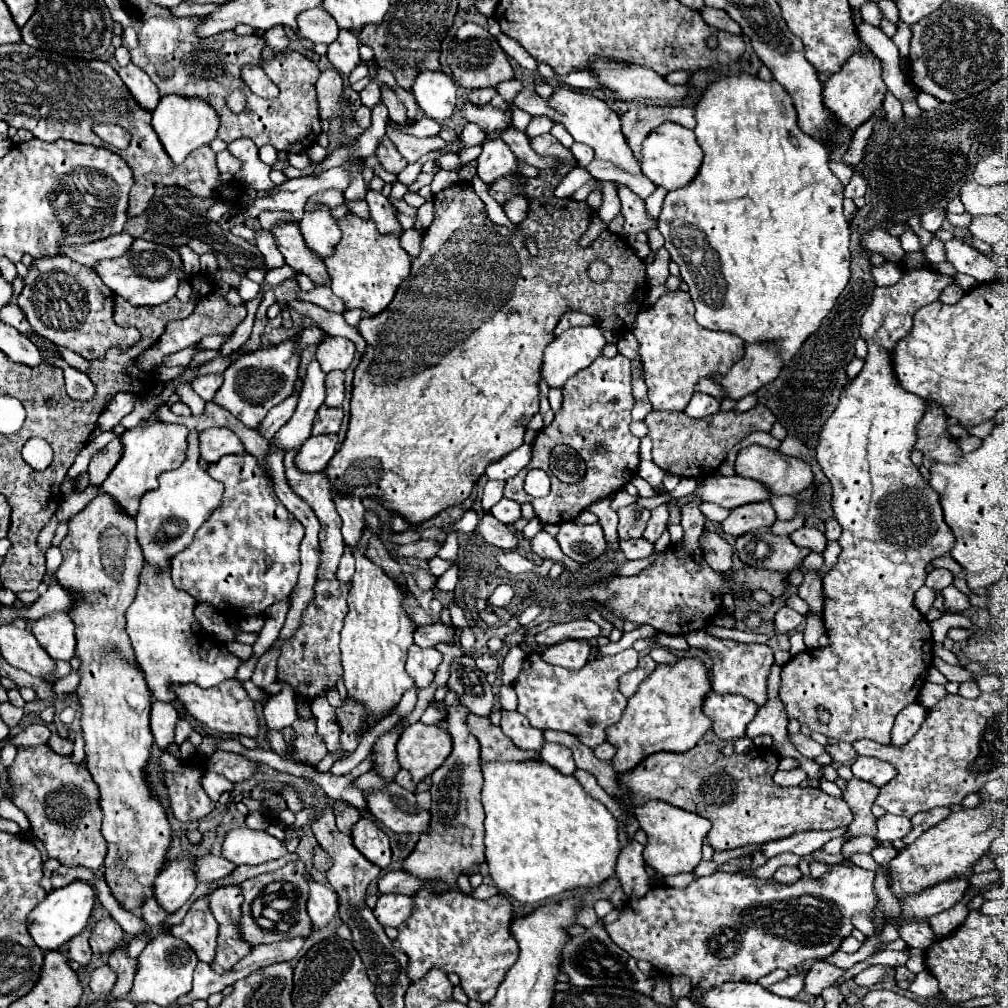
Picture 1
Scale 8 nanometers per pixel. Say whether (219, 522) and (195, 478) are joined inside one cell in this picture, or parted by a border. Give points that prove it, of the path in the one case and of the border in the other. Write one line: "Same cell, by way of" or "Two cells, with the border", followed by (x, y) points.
Two cells, with the border (188, 546), (194, 540), (195, 532), (202, 528), (202, 525), (211, 517), (211, 514), (221, 505), (224, 484), (207, 472), (207, 466)

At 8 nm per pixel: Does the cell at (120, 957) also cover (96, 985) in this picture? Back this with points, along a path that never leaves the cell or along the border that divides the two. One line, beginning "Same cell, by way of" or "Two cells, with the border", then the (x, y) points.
Two cells, with the border (107, 964), (118, 974), (116, 984), (113, 986), (108, 997)

